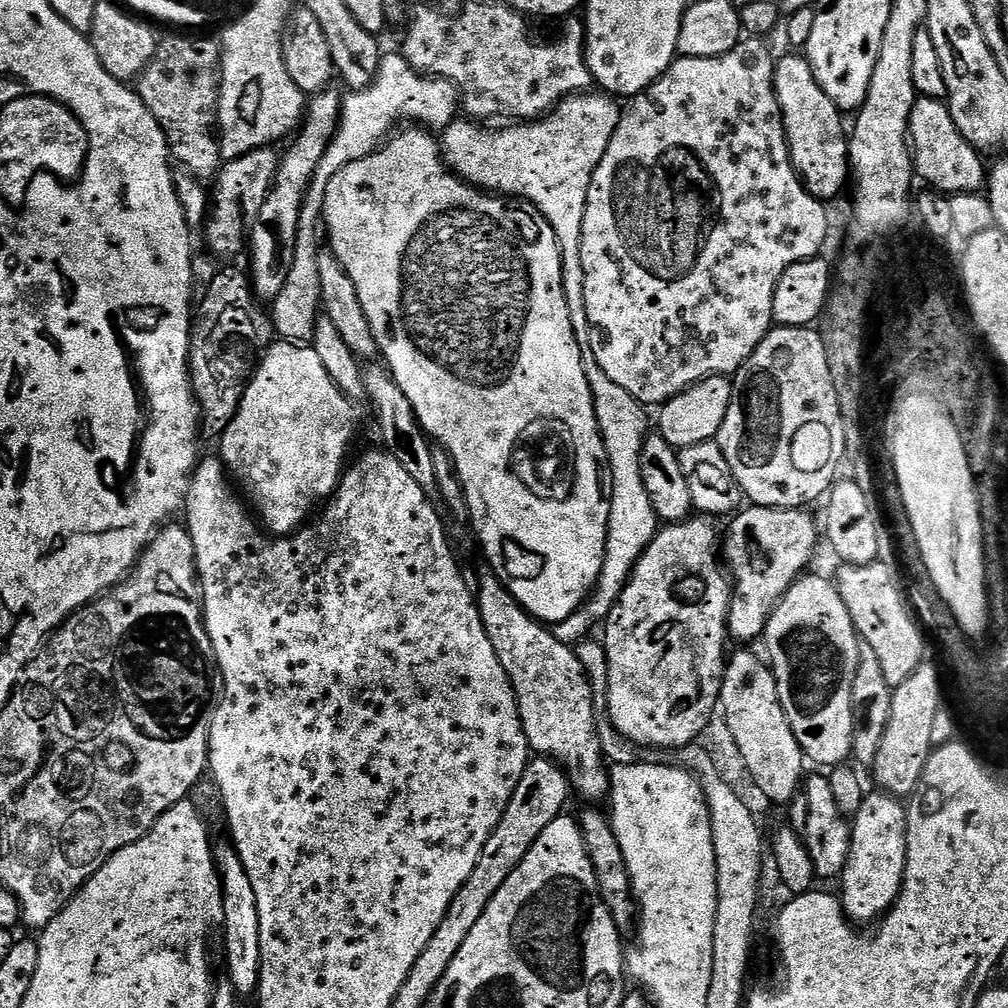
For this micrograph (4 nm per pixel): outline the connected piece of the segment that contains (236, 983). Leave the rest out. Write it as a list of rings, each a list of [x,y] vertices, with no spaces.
[[[217,843],[212,849],[216,859],[216,869],[220,875],[220,885],[224,895],[224,964],[228,967],[227,981],[235,990],[237,997],[255,997],[260,991],[262,974],[262,950],[258,934],[258,898],[254,898],[254,886],[250,886],[250,874],[242,866],[242,858],[231,843]]]

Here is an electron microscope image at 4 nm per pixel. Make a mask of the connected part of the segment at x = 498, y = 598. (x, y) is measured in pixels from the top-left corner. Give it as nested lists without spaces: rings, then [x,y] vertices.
[[[484,566],[484,569],[480,572],[480,589],[477,587],[474,592],[476,598],[476,605],[480,611],[480,617],[482,618],[482,626],[486,630],[486,638],[490,638],[490,643],[494,645],[494,654],[498,654],[498,662],[502,662],[502,670],[506,670],[506,674],[510,678],[512,683],[512,689],[516,695],[516,701],[518,702],[518,714],[520,715],[520,721],[522,722],[522,730],[526,734],[528,739],[528,747],[536,756],[547,756],[549,760],[556,761],[561,768],[564,769],[566,775],[568,775],[568,783],[571,791],[576,792],[585,801],[583,802],[588,806],[596,806],[601,802],[599,800],[607,801],[610,796],[610,768],[604,758],[604,751],[600,745],[600,739],[598,738],[598,715],[596,716],[596,700],[594,695],[594,689],[592,684],[588,680],[586,670],[582,670],[582,662],[578,662],[576,657],[576,650],[573,645],[563,644],[558,642],[558,638],[554,638],[551,627],[545,626],[536,617],[530,615],[524,607],[522,607],[518,601],[508,593],[508,587],[503,584],[499,578],[496,577],[496,573],[492,571],[491,567]]]

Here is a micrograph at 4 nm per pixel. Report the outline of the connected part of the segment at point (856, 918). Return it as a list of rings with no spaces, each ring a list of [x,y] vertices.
[[[872,790],[865,795],[864,805],[851,817],[850,827],[850,854],[846,858],[844,874],[838,880],[839,895],[844,912],[853,925],[871,925],[895,904],[904,884],[908,857],[908,810],[897,797],[889,796],[883,790]]]

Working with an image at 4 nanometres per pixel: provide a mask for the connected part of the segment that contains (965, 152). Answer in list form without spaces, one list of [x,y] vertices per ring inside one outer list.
[[[927,97],[917,99],[911,112],[909,141],[917,177],[928,182],[935,191],[953,196],[985,189],[988,170],[984,168],[983,157],[958,130],[943,101]]]

